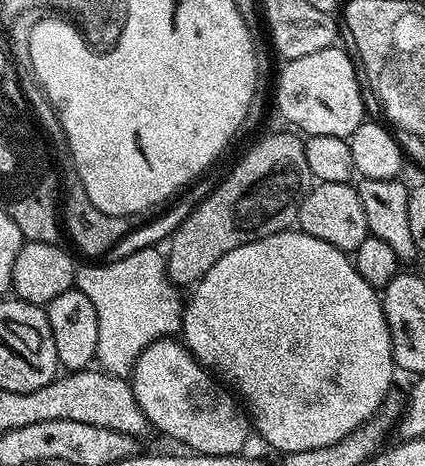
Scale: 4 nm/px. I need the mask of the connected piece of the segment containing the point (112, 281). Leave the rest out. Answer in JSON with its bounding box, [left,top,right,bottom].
[76,247,184,378]

